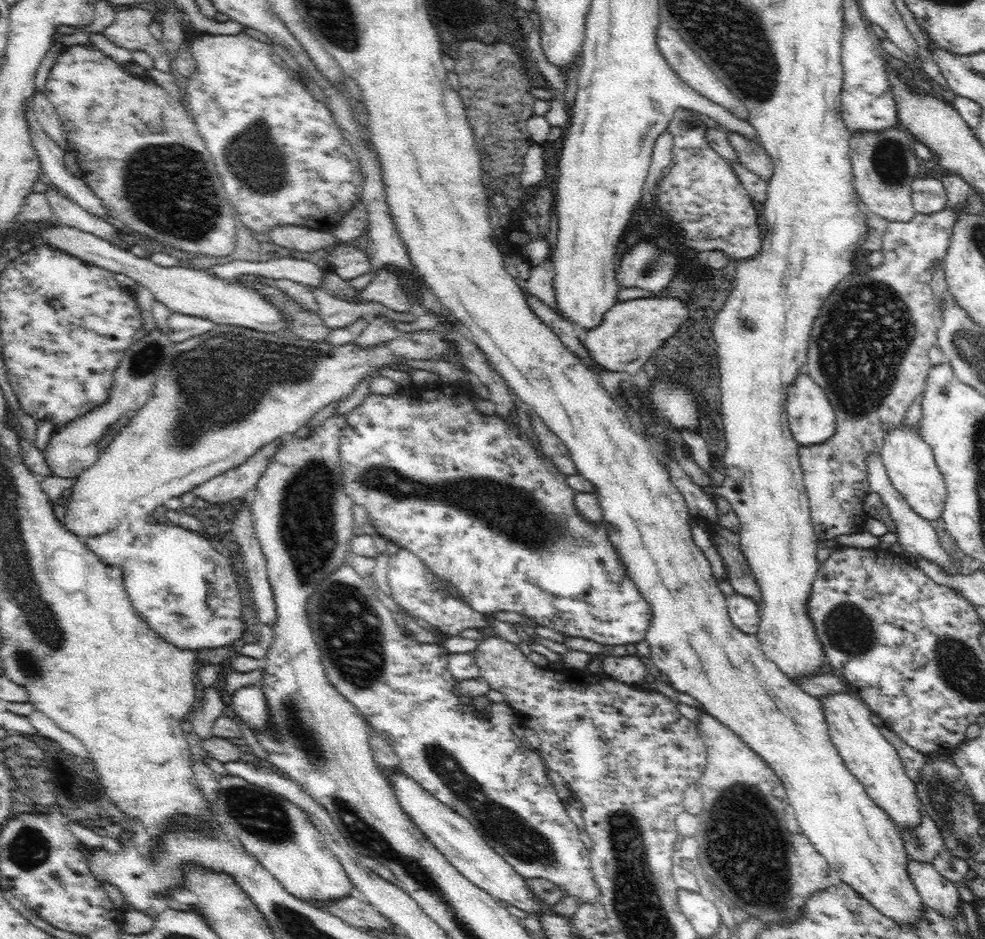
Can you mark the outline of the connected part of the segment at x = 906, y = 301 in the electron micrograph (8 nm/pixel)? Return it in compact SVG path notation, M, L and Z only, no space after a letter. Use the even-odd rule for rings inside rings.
M943 211L940 213L918 213L913 214L912 220L908 221L896 221L888 222L886 234L882 237L882 254L884 259L881 265L868 270L868 272L859 275L848 276L847 279L838 283L838 286L831 291L830 296L824 299L822 308L810 332L808 340L808 348L805 360L805 367L808 376L812 377L812 380L819 384L823 391L826 393L828 399L834 407L836 413L836 434L832 438L822 442L822 444L812 444L808 446L801 445L798 448L797 462L800 463L801 474L804 475L804 486L806 498L808 498L808 510L810 510L810 517L812 517L812 530L818 535L819 541L826 541L836 539L840 534L854 534L862 530L865 523L866 514L864 510L861 510L860 502L862 502L862 496L868 494L871 490L870 483L868 482L868 467L864 466L864 456L866 453L876 452L880 453L882 450L882 444L884 444L884 427L882 426L898 426L902 424L902 418L904 418L906 410L910 406L910 402L914 398L920 398L923 394L924 386L928 378L928 370L932 368L932 363L928 357L928 352L932 346L937 346L936 340L938 340L938 328L940 326L939 311L936 307L936 302L933 296L930 282L932 282L932 274L936 272L936 264L942 263L944 260L945 249L948 248L949 238L949 226L950 222L956 220L957 212ZM894 417L899 417L900 422L896 422Z

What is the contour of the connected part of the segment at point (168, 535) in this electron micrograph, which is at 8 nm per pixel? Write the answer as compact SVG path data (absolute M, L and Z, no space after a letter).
M164 526L162 532L150 538L146 550L142 550L136 560L122 564L124 592L135 608L136 615L144 620L145 626L156 631L167 643L184 650L229 646L242 638L242 612L245 610L230 563L226 556L212 548L206 538L180 526Z

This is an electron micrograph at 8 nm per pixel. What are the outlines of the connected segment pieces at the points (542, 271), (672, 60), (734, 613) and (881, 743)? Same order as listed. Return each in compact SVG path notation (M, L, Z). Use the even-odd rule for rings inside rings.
M546 260L536 266L532 265L530 278L528 280L517 278L516 283L520 289L536 295L542 304L552 308L552 311L559 312L554 292L554 263L551 260Z
M661 21L660 24L658 24L656 45L658 45L658 49L662 51L664 59L669 63L676 74L678 74L678 77L683 82L686 82L695 92L728 109L736 118L748 121L750 111L748 111L746 104L744 104L740 98L736 98L736 96L732 95L732 92L718 79L716 74L712 73L712 70L704 63L704 60L686 44L686 41L682 39L680 33L666 24L666 22Z
M740 593L726 596L728 613L734 626L746 634L757 635L760 625L759 604Z
M853 691L822 698L820 706L824 711L824 722L828 723L832 743L850 772L864 785L868 796L891 816L894 825L902 828L918 827L923 822L923 816L920 815L922 804L916 784L906 775L896 749L870 722L873 712L869 706Z

